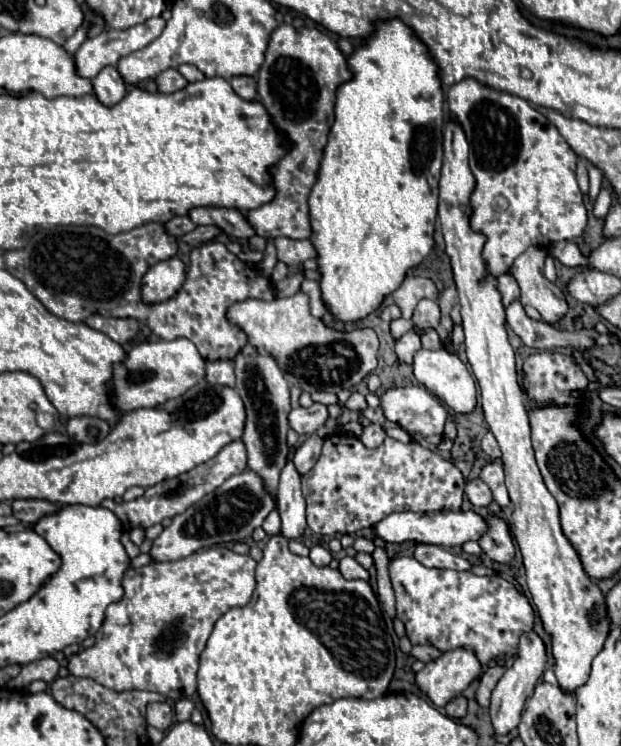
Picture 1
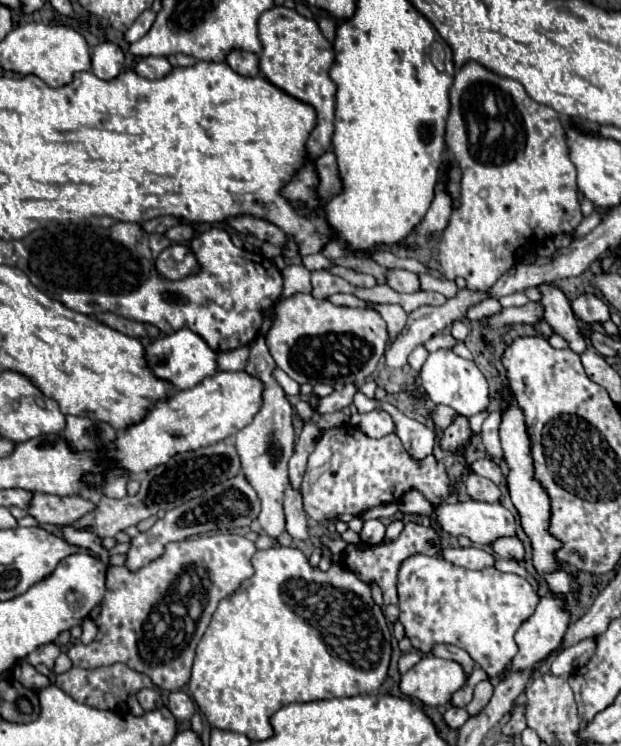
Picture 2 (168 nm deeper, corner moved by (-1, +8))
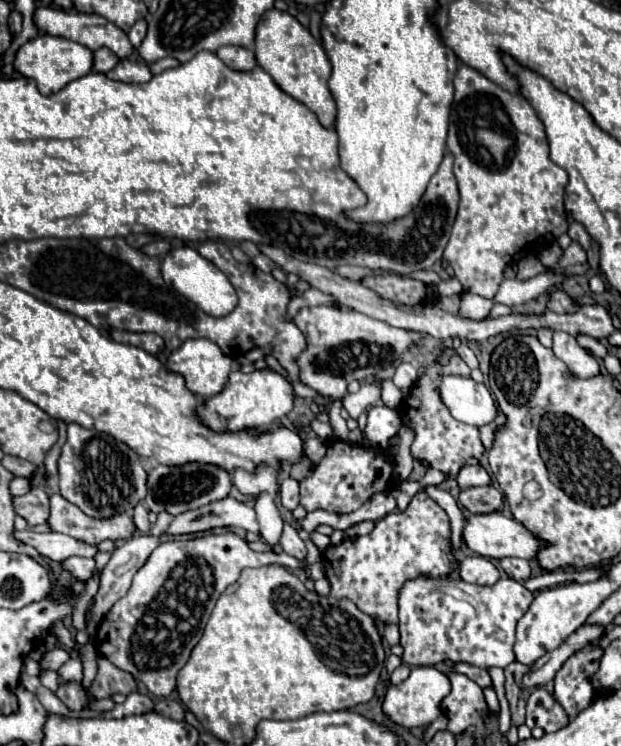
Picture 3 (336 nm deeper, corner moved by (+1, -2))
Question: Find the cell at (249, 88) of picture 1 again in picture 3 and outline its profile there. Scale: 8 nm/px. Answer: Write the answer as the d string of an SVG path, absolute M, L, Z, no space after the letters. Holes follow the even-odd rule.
M226 45L220 47L216 51L216 55L230 67L236 71L252 71L256 67L256 57L254 51L248 47L234 47L234 45Z

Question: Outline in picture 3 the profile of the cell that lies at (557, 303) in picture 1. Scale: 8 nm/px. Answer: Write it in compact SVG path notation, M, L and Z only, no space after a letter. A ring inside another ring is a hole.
M556 331L552 351L558 359L562 359L568 365L568 371L574 377L590 379L590 377L596 377L600 373L598 361L594 357L590 357L590 353L586 349L582 349L572 335Z

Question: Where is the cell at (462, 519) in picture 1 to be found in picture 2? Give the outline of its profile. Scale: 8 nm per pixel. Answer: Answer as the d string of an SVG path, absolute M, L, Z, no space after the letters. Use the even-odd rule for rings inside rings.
M458 501L454 505L444 503L436 507L436 517L434 517L436 525L440 527L440 531L458 537L458 535L466 535L468 539L472 539L478 545L490 545L494 543L498 537L506 537L506 535L514 535L516 531L516 521L512 517L512 513L508 509L504 509L500 503L482 503L482 501Z

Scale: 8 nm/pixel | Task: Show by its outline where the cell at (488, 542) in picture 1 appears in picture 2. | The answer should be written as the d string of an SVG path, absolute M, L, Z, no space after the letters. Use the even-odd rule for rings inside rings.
M500 537L490 547L502 559L514 559L514 561L524 559L524 545L518 537Z

